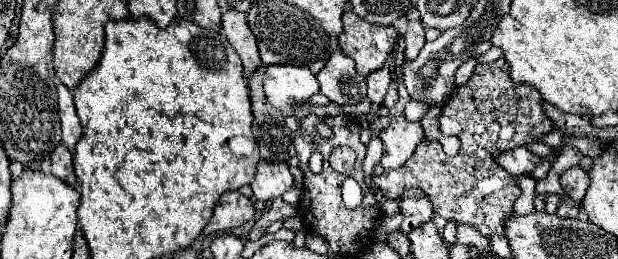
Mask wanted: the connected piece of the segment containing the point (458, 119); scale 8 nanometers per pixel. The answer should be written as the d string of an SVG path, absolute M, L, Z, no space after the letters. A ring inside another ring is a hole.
M503 59L475 65L471 79L445 101L439 118L439 131L443 135L459 137L459 153L449 157L443 153L439 141L423 141L401 169L385 171L379 177L373 175L373 183L387 199L399 199L405 189L417 187L431 199L435 213L443 219L467 223L485 237L503 235L503 223L511 215L521 189L515 185L515 179L495 163L495 157L505 149L529 145L553 131L553 123L543 113L541 101L543 97L537 89L511 81L509 67Z

